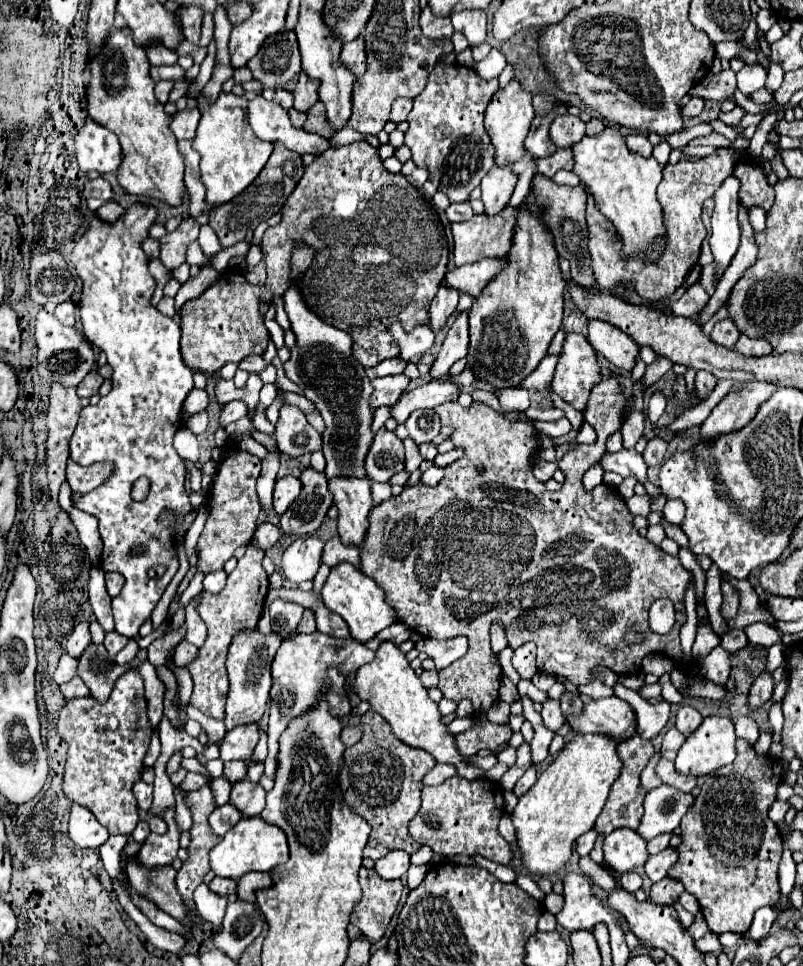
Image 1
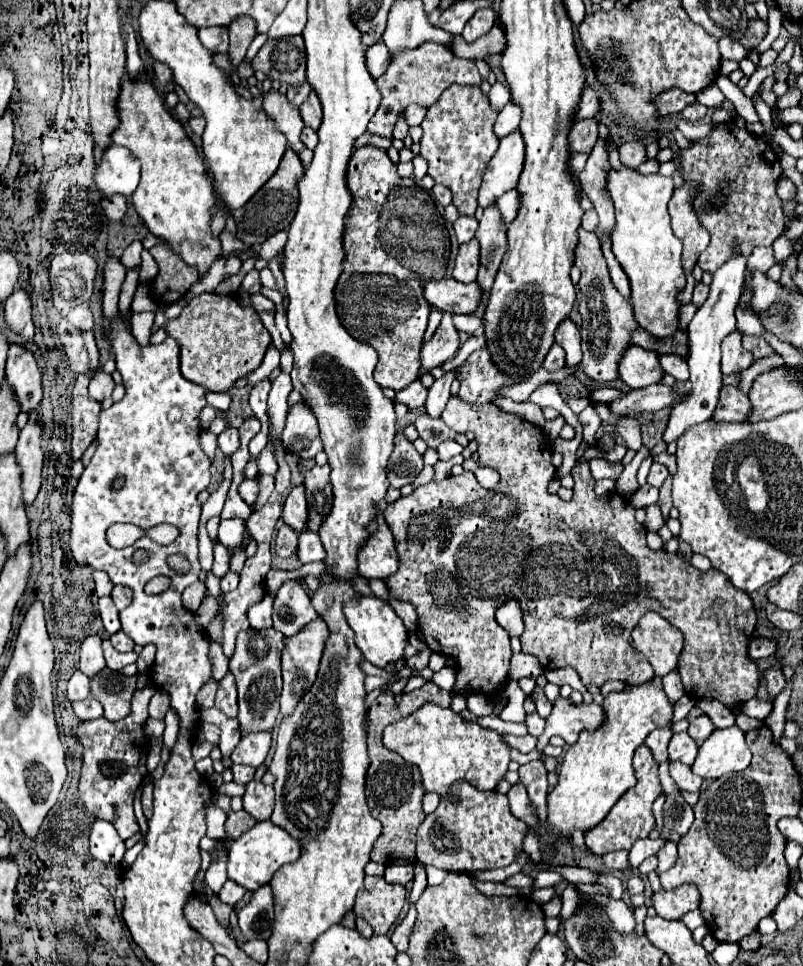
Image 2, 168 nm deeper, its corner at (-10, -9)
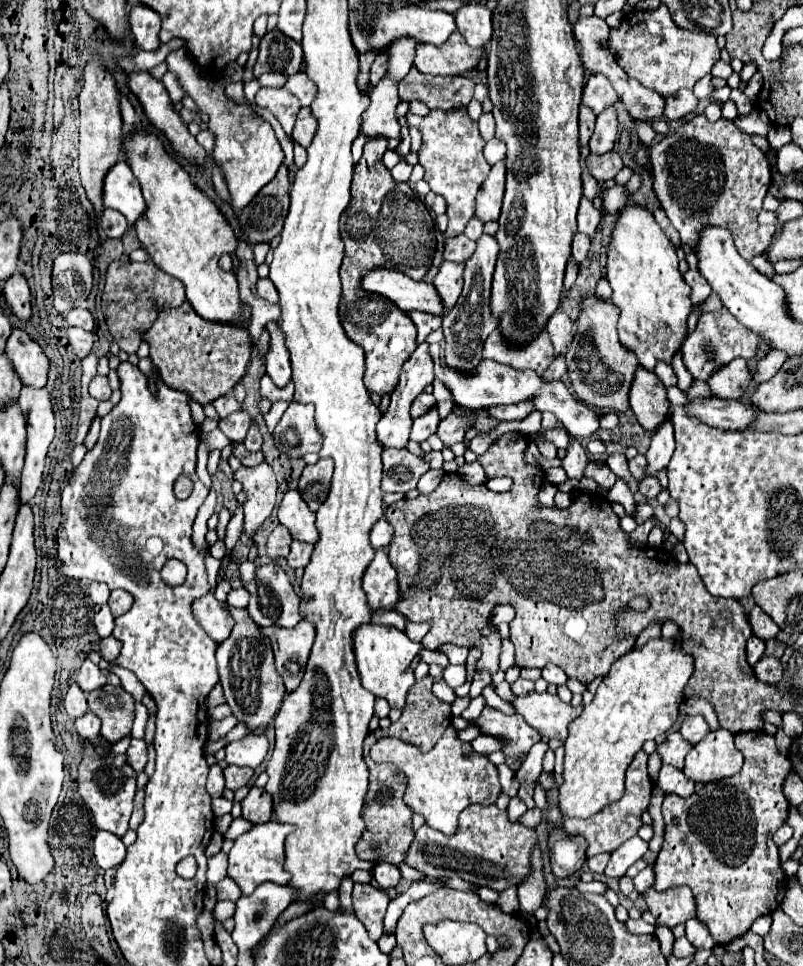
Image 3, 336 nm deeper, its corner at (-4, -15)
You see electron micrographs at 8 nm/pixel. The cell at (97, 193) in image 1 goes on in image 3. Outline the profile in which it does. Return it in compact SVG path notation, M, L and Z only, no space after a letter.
M104 209L102 229L104 229L106 237L120 239L126 233L126 229L128 229L128 221L126 221L126 217L122 213L118 213L114 209Z

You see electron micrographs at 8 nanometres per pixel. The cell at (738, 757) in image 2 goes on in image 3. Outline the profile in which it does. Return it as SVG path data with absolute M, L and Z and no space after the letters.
M716 729L690 749L682 771L692 781L708 783L736 775L740 767L742 753L734 745L734 735L726 729Z

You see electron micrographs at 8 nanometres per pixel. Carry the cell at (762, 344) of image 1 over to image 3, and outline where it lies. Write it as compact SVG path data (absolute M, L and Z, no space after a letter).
M722 307L720 311L700 315L696 329L686 337L686 341L682 345L682 359L694 379L708 381L708 377L714 371L726 367L732 359L736 359L736 357L750 359L756 353L758 339L760 339L758 335L754 335L750 329L742 327L742 323L738 323L738 319L734 319L734 315L730 315L730 311L726 311L726 307Z

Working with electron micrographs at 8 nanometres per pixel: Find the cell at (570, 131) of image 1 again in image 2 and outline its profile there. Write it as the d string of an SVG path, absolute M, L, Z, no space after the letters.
M582 119L574 123L568 133L568 151L570 153L590 153L596 141L598 141L598 121Z

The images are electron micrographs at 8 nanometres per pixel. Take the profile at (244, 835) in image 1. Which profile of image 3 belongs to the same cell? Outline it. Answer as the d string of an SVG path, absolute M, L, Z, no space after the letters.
M268 821L264 825L254 825L250 831L240 835L230 849L230 865L228 875L238 883L244 895L250 895L260 883L278 883L286 885L290 881L290 873L284 871L284 839L292 831L292 825Z

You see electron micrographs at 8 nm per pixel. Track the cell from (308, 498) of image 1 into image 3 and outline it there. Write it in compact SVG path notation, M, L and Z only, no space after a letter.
M320 459L316 465L306 465L298 491L302 493L304 501L312 511L318 511L318 507L326 501L328 489L330 489L330 479L334 471L334 461L332 459Z

